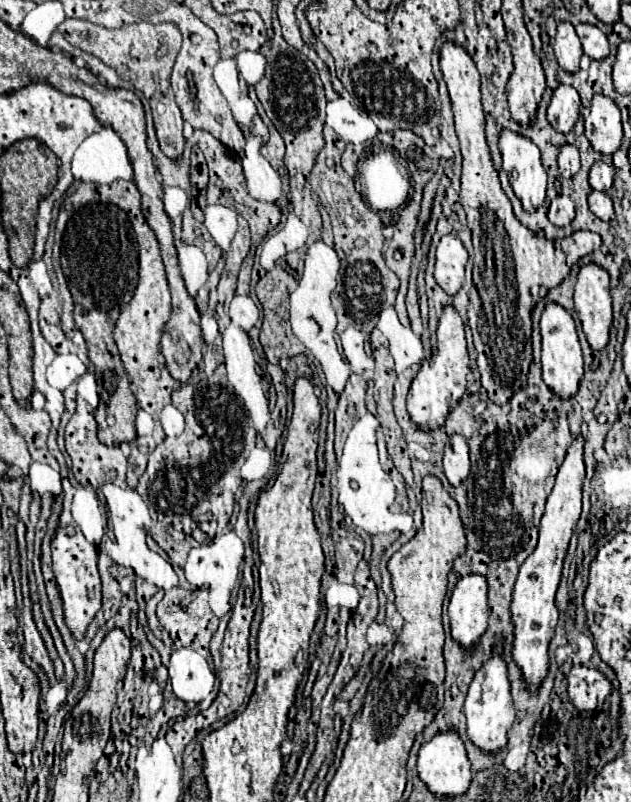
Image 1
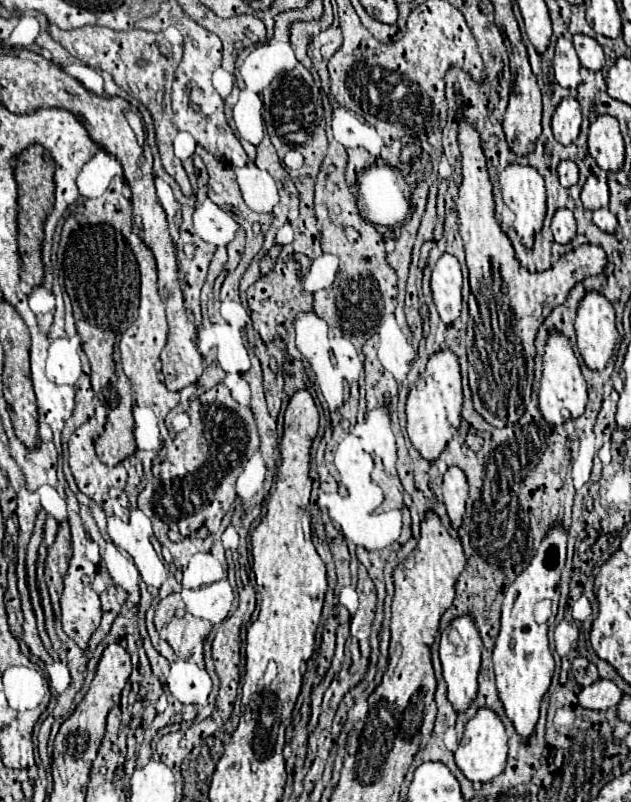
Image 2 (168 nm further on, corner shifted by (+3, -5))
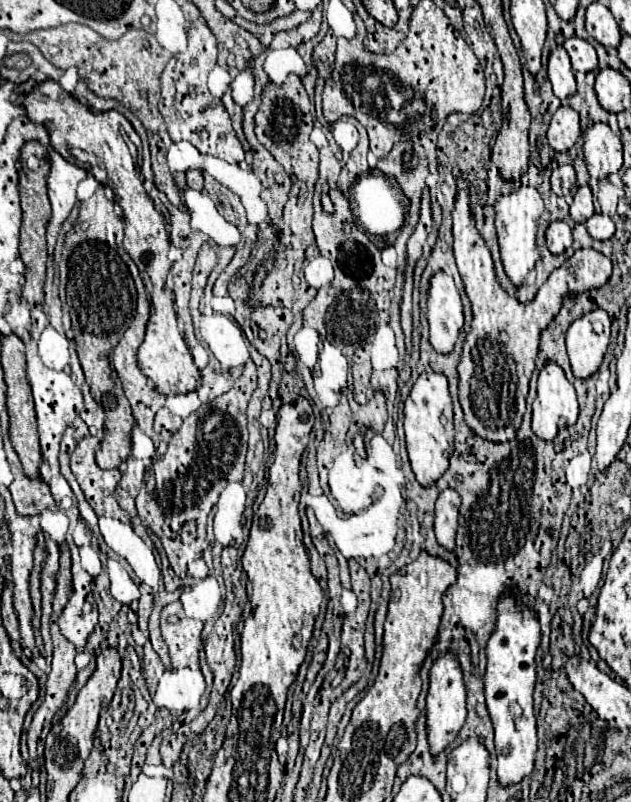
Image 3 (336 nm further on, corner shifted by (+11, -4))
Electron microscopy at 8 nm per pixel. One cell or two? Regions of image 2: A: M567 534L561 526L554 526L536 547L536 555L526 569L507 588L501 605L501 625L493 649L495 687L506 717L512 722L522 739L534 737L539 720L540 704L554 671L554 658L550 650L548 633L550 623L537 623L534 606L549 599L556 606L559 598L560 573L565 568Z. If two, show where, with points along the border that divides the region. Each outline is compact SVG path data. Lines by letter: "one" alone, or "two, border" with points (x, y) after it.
A: one

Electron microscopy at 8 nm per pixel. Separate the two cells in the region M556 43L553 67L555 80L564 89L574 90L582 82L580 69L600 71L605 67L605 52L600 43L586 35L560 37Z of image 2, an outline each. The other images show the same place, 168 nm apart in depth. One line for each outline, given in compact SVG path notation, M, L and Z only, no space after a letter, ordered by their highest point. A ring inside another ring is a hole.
M574 35L571 37L574 49L579 57L582 67L586 67L589 71L600 71L605 67L605 52L600 43L592 37L586 35Z
M560 37L556 43L553 67L555 80L564 89L574 90L582 82L580 75L581 63L570 37Z

